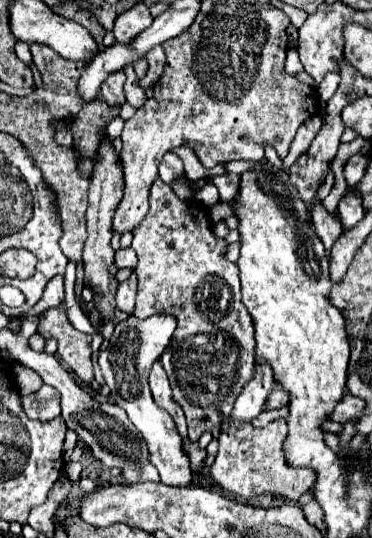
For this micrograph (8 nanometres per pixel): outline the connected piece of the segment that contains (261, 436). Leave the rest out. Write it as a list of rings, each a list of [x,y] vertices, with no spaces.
[[[232,419],[218,437],[220,441],[218,457],[210,467],[214,483],[218,481],[222,489],[228,489],[244,499],[250,499],[262,493],[274,493],[274,495],[284,495],[286,499],[298,501],[302,493],[314,487],[316,473],[314,469],[294,469],[286,463],[284,449],[282,449],[286,433],[288,429],[284,419],[276,419],[262,429],[256,429],[250,423]]]

